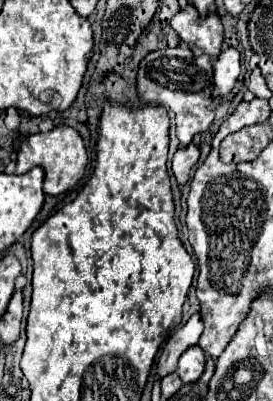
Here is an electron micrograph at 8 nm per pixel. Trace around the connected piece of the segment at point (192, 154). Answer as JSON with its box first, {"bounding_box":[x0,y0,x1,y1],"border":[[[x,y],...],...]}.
{"bounding_box":[172,143,200,187],"border":[[[190,143],[188,147],[176,151],[176,155],[172,159],[172,171],[174,171],[174,177],[176,177],[176,181],[178,181],[180,187],[188,183],[190,171],[196,165],[198,157],[200,157],[200,149],[194,143]]]}

